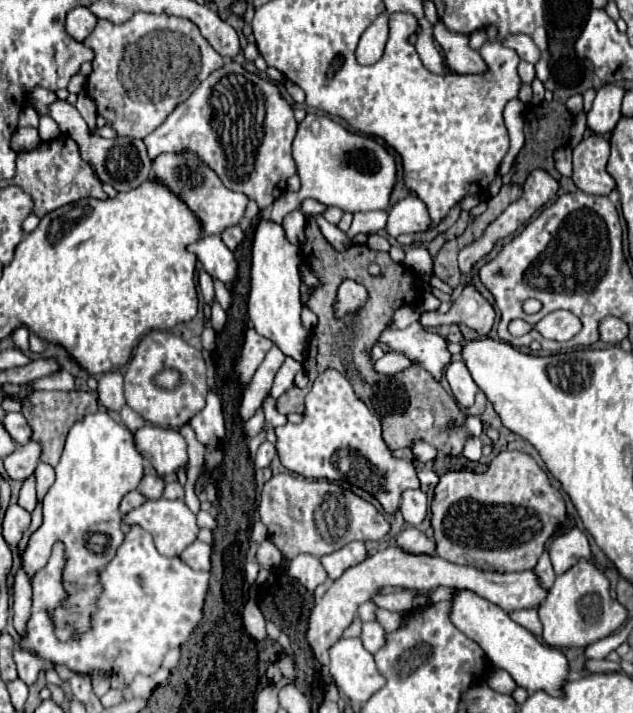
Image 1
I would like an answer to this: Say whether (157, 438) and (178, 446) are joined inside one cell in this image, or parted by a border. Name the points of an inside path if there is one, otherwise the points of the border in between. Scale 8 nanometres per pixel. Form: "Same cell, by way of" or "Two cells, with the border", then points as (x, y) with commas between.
Same cell, by way of (168, 439)

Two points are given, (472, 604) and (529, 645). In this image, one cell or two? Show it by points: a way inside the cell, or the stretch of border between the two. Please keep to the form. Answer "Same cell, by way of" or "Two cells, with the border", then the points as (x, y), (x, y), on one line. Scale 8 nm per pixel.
Same cell, by way of (486, 621), (526, 640)

